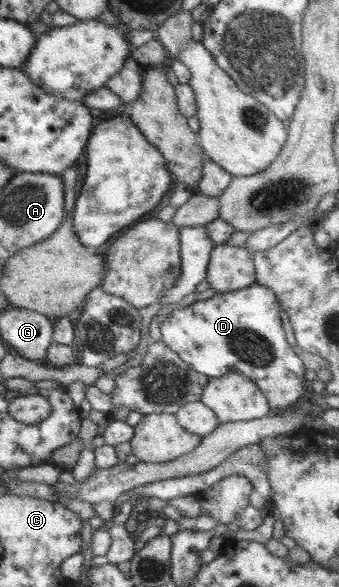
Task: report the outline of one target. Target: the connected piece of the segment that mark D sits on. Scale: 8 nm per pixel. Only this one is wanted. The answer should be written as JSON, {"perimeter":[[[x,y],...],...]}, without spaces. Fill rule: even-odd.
{"perimeter":[[[255,283],[174,309],[159,329],[162,342],[190,368],[214,378],[231,372],[247,376],[264,393],[271,410],[280,412],[309,396],[306,368],[286,339],[280,311],[275,292]]]}

